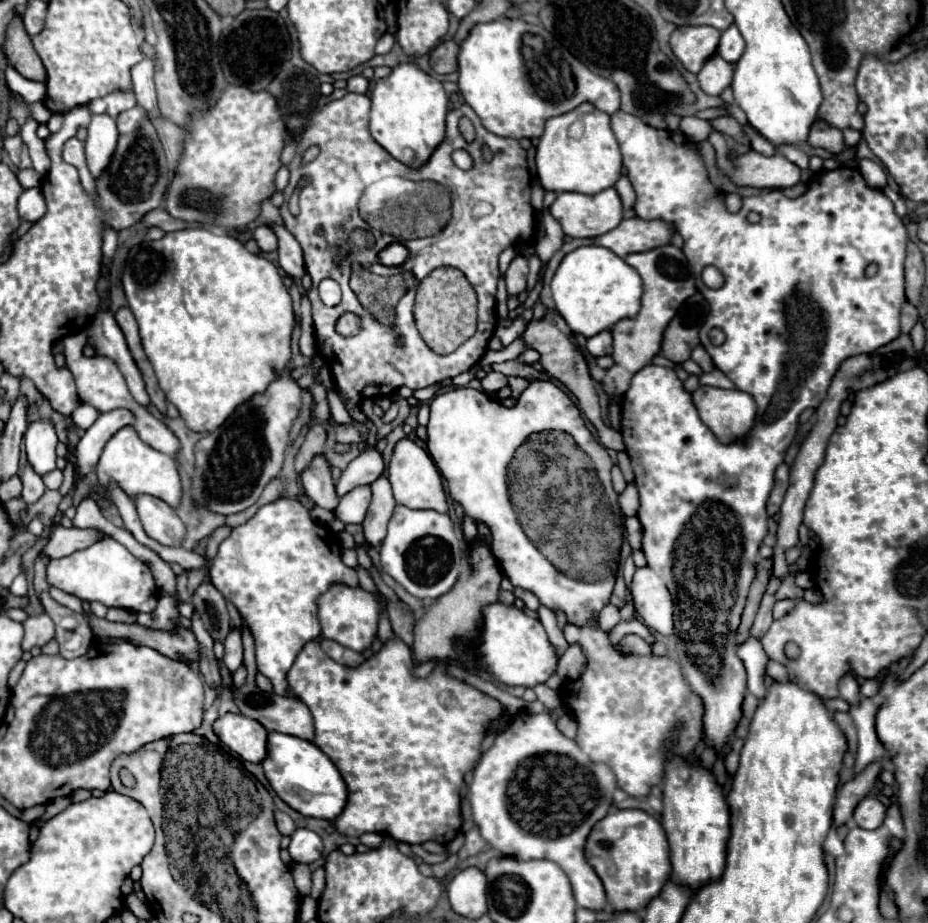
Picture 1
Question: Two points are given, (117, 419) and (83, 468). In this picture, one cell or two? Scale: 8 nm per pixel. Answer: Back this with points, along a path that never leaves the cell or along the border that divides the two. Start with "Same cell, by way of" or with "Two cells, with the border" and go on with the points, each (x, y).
Same cell, by way of (100, 440)

